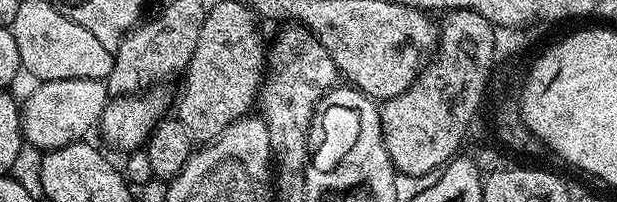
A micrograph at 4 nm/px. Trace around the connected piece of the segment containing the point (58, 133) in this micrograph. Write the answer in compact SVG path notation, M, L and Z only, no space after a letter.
M91 79L51 80L36 84L36 88L21 101L21 116L19 122L23 128L23 139L39 151L60 149L62 146L71 145L75 141L86 138L87 133L94 130L103 114L104 107L109 100L107 84L104 81Z

